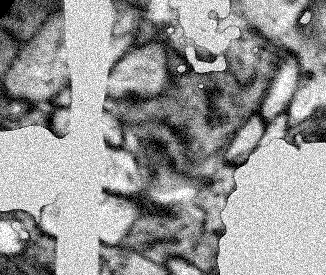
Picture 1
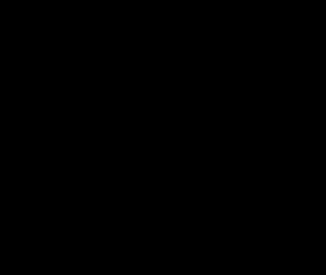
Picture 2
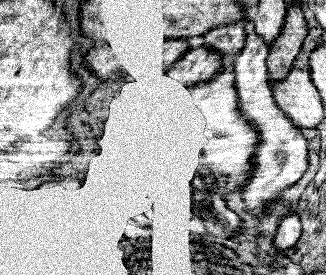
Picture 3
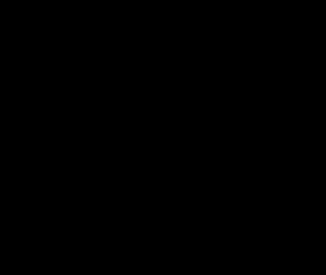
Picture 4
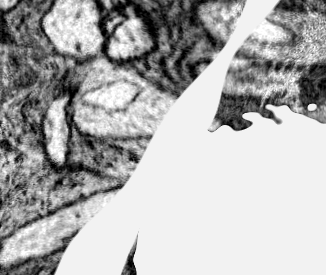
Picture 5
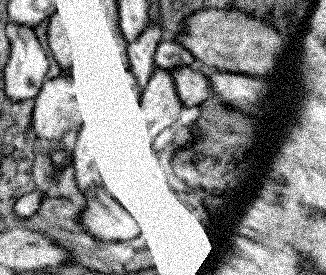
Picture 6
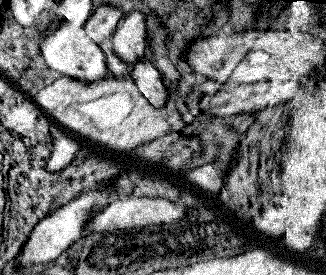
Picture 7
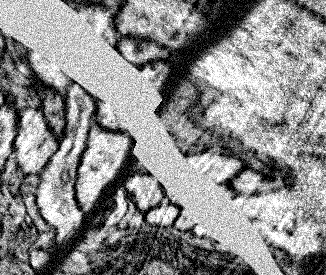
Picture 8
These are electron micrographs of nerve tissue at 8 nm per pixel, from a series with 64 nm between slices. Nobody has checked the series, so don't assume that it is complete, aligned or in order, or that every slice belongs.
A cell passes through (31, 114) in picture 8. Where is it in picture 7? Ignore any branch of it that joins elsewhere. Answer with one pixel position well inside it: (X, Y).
(110, 115)

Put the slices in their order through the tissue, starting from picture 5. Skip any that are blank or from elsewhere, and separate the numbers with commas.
5, 7, 1, 6, 3, 8

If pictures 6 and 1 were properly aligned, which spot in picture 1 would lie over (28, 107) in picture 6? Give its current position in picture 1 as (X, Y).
(46, 247)

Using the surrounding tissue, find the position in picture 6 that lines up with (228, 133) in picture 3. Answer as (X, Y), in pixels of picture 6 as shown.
(84, 140)

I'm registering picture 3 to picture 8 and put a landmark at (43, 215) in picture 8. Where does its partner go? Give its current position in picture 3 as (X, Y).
(303, 176)

